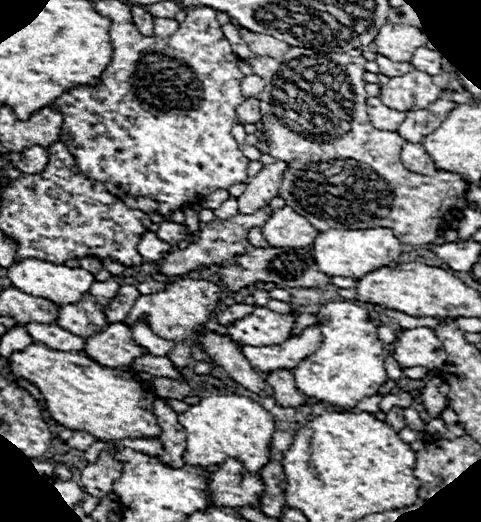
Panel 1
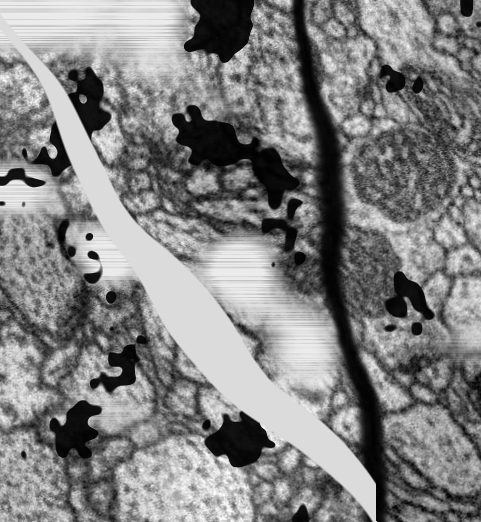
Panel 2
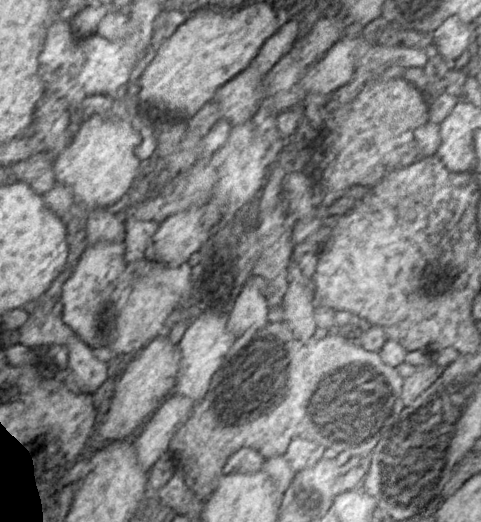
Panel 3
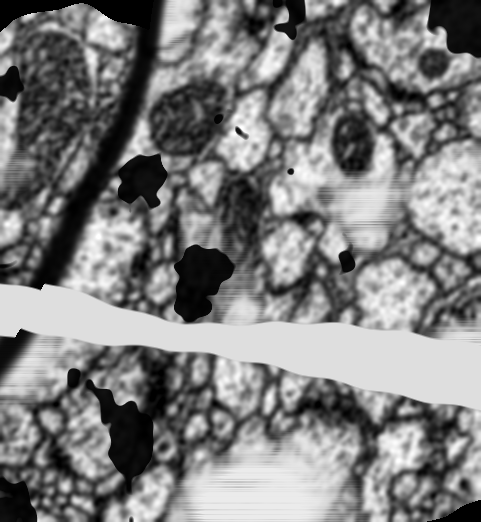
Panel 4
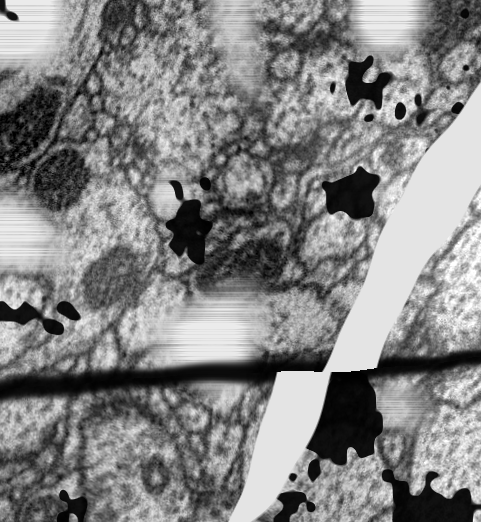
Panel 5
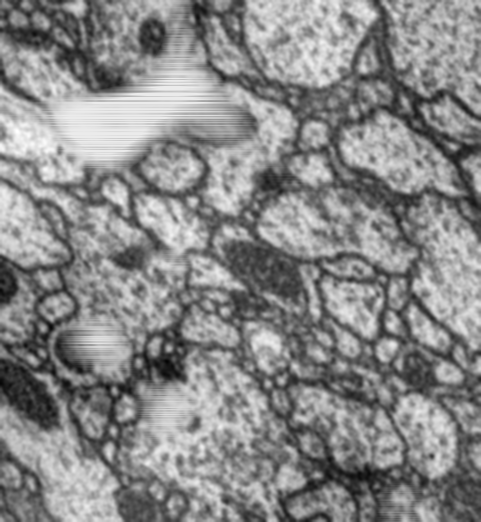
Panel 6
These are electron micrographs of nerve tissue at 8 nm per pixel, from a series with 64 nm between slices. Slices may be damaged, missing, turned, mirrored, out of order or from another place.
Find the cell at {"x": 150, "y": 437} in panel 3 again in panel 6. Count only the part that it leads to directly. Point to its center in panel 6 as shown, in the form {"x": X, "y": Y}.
{"x": 117, "y": 193}

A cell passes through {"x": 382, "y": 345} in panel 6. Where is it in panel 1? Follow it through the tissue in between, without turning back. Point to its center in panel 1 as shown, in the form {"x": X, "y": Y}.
{"x": 104, "y": 292}

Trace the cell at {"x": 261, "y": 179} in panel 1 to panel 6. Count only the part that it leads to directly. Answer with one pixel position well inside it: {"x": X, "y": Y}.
{"x": 205, "y": 329}

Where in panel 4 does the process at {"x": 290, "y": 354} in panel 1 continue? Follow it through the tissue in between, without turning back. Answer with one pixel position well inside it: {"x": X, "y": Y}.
{"x": 333, "y": 245}

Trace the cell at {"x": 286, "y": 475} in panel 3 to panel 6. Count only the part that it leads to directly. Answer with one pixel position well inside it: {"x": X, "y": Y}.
{"x": 49, "y": 279}

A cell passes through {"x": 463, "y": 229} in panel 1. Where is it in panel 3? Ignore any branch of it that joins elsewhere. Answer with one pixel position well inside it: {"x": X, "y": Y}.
{"x": 175, "y": 494}

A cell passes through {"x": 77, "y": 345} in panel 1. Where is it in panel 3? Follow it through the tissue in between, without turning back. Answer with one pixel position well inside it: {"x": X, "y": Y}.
{"x": 276, "y": 46}

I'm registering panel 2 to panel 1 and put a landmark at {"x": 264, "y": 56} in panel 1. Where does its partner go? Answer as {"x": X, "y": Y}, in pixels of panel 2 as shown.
{"x": 390, "y": 113}

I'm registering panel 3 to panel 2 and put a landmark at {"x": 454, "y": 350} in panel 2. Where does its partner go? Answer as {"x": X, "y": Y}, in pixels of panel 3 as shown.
{"x": 198, "y": 500}

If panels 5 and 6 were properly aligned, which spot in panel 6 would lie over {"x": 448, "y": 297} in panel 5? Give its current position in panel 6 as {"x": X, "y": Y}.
{"x": 423, "y": 244}

